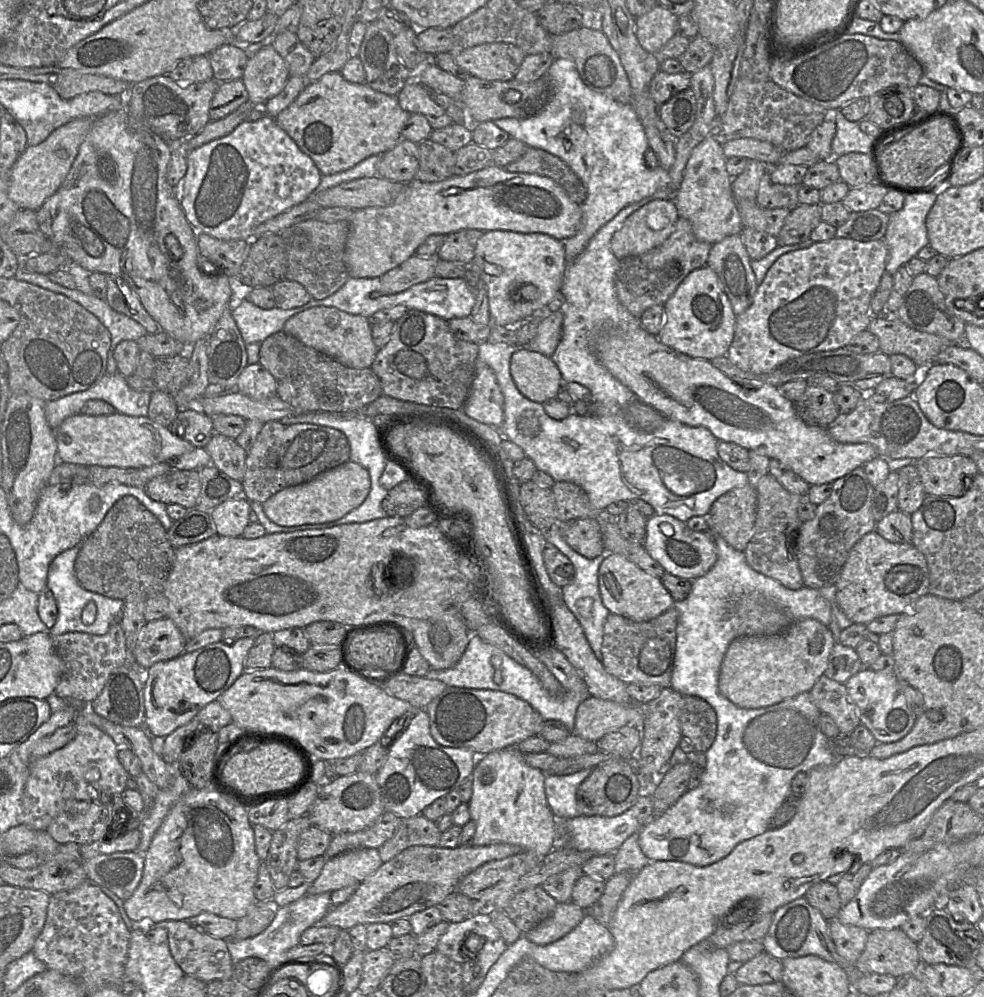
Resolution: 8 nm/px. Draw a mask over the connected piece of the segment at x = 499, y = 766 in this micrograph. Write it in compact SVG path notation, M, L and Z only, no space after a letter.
M506 747L480 755L471 774L472 796L468 802L470 818L476 824L473 845L513 844L523 851L531 851L542 857L553 851L557 847L556 817L546 799L546 775L542 770L529 766L524 760L524 754L516 747Z

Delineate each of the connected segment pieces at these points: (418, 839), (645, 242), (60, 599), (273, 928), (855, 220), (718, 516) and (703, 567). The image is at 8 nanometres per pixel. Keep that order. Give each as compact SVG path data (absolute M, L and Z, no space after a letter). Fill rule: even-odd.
M422 814L400 820L394 835L383 843L378 852L387 862L410 846L437 846L441 832L436 822Z
M656 199L633 212L611 239L611 250L620 261L660 246L674 231L679 218L672 200Z
M79 547L70 548L51 562L48 568L47 588L51 590L58 609L58 618L54 626L49 629L51 636L58 636L68 632L82 632L92 635L106 634L111 625L120 620L124 602L83 589L74 574L74 564L79 553ZM85 617L85 623L82 620Z
M330 893L304 895L296 901L280 907L271 924L260 934L243 940L233 938L226 940L233 964L249 957L262 959L270 966L287 959L287 952L299 944L302 933L319 922L331 907Z
M877 208L850 212L849 218L836 228L835 236L861 242L883 239L889 223L889 215Z
M747 483L718 497L711 505L707 520L728 545L744 551L753 535L756 506L756 488Z
M655 514L646 518L644 547L666 573L692 581L703 576L713 567L717 560L717 549L715 542L703 532L693 531L685 522L666 514Z

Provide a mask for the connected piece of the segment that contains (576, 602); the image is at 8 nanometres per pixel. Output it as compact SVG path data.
M554 524L549 529L542 531L542 534L546 542L558 548L571 561L575 568L573 581L562 588L563 600L580 623L585 637L597 659L601 661L604 624L610 611L602 603L599 592L598 570L608 552L604 549L604 553L594 559L585 558L565 542L561 535L560 524Z

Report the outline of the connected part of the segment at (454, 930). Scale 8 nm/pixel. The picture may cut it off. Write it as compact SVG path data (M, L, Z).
M469 916L461 922L449 923L446 931L440 937L436 946L436 951L444 954L453 961L463 964L465 956L463 957L464 950L468 948L468 935L480 924L480 917Z

